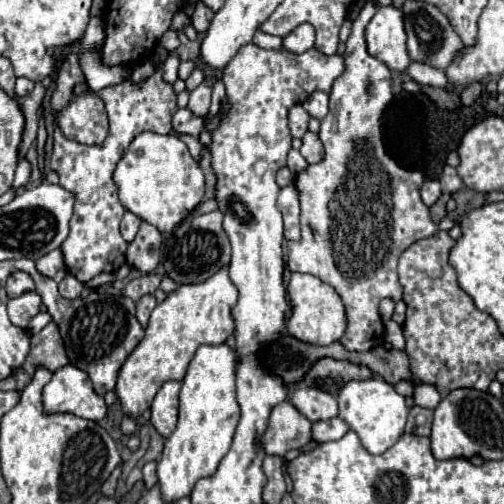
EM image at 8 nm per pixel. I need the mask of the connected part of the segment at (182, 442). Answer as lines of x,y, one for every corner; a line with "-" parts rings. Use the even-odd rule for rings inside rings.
202,345
188,365
180,391
180,415
176,431
166,439
162,459
156,467
164,503
188,497
198,479
214,475
220,459
232,445
240,419
236,401
236,353
226,345

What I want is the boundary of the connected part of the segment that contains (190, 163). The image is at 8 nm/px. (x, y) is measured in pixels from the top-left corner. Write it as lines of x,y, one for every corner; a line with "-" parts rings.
140,133
120,159
114,181
120,191
122,205
154,225
158,231
172,231
204,197
204,173
188,147
172,135

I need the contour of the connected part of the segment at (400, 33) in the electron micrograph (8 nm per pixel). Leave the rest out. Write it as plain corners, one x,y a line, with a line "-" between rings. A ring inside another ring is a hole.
388,5
378,7
376,15
366,25
368,53
386,63
392,71
404,71
410,65
406,49
406,31
402,23
402,11

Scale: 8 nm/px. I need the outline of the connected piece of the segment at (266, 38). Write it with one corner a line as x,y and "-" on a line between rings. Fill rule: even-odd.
256,31
254,43
258,47
262,47
262,49
282,49
282,39
280,37
274,37
274,35
268,35
264,31

